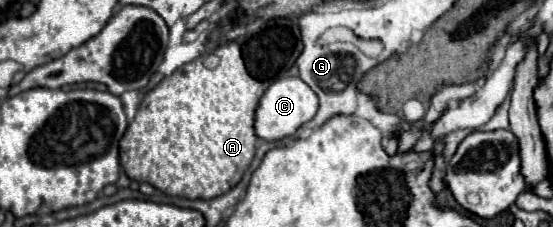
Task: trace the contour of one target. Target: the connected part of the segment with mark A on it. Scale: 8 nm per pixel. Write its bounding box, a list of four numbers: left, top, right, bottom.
[120,19,302,199]

